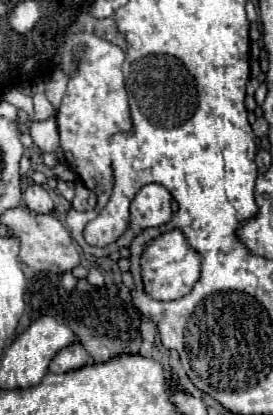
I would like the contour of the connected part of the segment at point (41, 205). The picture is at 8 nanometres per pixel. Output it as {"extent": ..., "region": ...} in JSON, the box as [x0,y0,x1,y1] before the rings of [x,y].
{"extent":[23,184,53,214],"region":[[[37,184],[29,186],[23,194],[23,200],[25,200],[27,208],[37,214],[49,214],[53,210],[53,200],[43,186],[37,186]]]}

